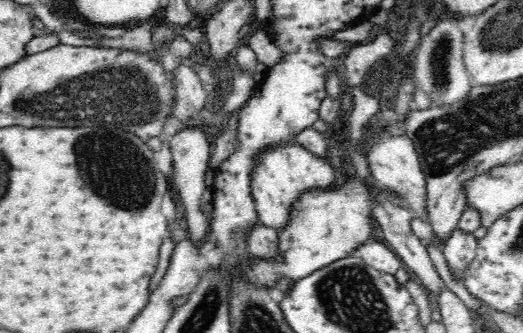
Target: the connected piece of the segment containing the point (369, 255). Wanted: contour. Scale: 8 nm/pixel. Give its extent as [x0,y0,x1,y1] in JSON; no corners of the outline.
[353,239,401,275]

